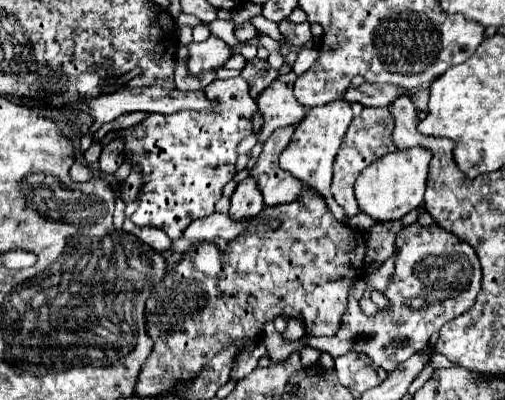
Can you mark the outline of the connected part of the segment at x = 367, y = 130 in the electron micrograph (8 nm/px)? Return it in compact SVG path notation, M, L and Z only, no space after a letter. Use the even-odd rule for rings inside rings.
M364 108L364 112L352 120L352 124L350 124L350 128L342 140L336 162L334 162L334 182L332 182L334 200L344 208L344 212L348 216L354 216L360 212L356 198L354 198L356 176L374 160L382 158L384 154L398 150L396 144L392 142L392 128L394 128L394 120L386 108L382 108L382 110L380 108Z

